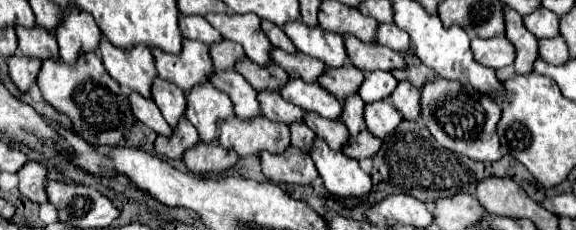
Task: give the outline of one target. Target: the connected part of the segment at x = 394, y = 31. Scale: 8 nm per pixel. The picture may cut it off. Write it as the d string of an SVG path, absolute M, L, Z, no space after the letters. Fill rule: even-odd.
M380 25L378 27L378 43L384 47L390 47L396 53L404 53L410 49L410 37L396 25Z

